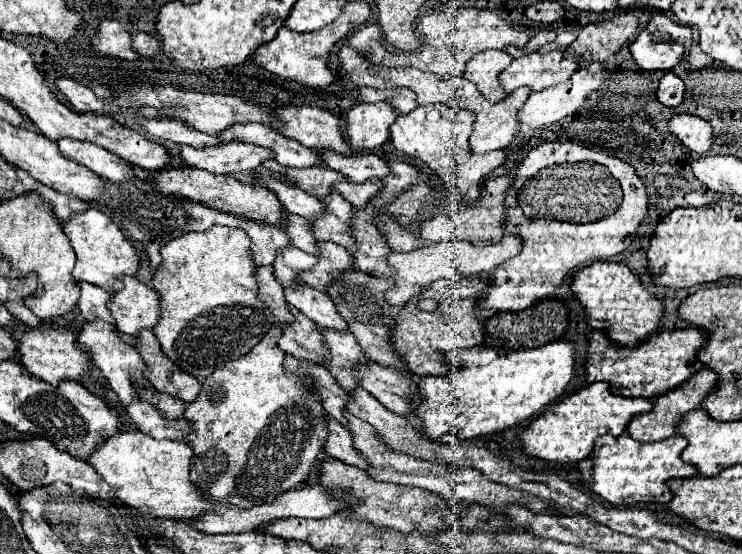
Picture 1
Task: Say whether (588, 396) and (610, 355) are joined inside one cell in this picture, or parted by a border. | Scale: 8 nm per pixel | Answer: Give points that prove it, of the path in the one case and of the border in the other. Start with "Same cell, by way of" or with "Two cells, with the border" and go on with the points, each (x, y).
Two cells, with the border (588, 384), (605, 382), (610, 385), (611, 391), (615, 395), (655, 399)

